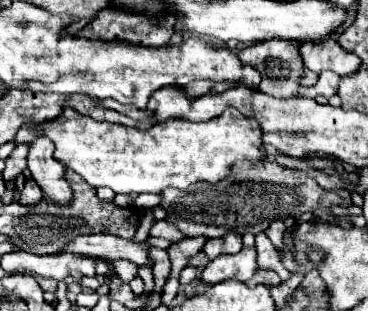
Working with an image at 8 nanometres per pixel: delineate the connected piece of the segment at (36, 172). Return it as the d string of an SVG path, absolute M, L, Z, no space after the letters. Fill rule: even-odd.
M47 136L33 140L27 154L27 166L45 198L49 198L57 206L69 206L73 192L65 182L65 168L55 160L53 142Z

